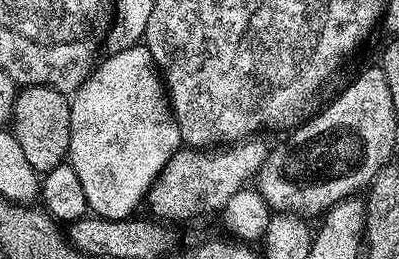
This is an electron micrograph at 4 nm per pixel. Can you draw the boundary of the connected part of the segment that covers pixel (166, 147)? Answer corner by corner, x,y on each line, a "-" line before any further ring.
144,44
129,49
118,49
93,68
92,74
71,94
70,147
67,160
78,171
82,191
86,191
89,210
97,217
122,219
131,217
139,205
145,204
148,188
160,176
162,167
182,148
180,128
172,103
162,80

